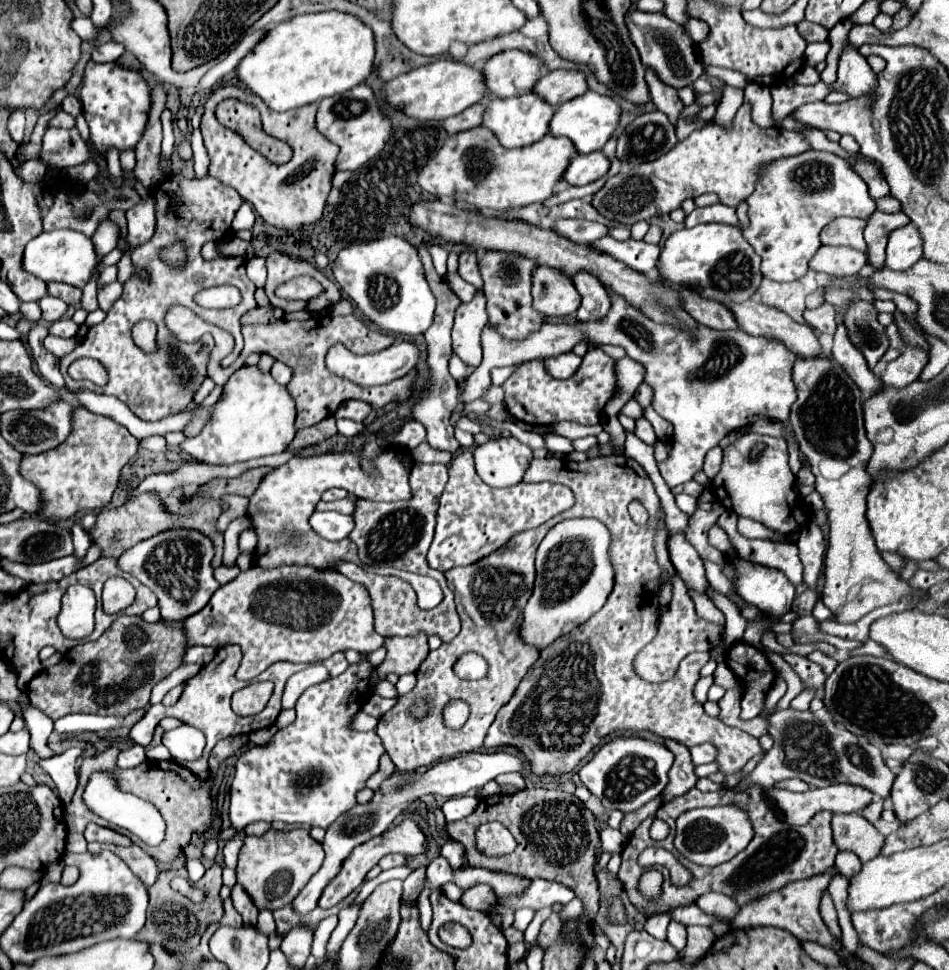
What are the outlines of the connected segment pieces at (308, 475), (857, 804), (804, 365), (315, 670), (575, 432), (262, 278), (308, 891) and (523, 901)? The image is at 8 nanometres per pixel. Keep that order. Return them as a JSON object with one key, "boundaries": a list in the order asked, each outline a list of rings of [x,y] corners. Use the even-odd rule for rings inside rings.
{"boundaries":[[[[388,448],[372,458],[372,466],[376,466],[376,474],[366,474],[360,468],[360,452],[326,452],[316,456],[294,456],[284,466],[278,466],[272,474],[268,474],[258,490],[250,496],[248,518],[254,524],[258,534],[258,546],[254,564],[316,564],[318,568],[332,568],[336,558],[342,560],[358,560],[356,546],[350,540],[330,542],[316,536],[308,524],[308,518],[314,512],[324,490],[338,486],[346,488],[354,498],[368,500],[408,500],[412,496],[412,488],[408,484],[410,464],[402,462],[402,454],[394,452],[398,448]]],[[[832,784],[818,790],[812,788],[802,794],[774,788],[770,796],[776,800],[786,822],[794,826],[806,824],[820,810],[830,810],[838,814],[862,812],[874,798],[872,792],[868,792],[866,788],[856,788],[848,784]]],[[[828,356],[798,358],[792,368],[792,382],[798,398],[790,408],[790,424],[796,432],[800,452],[816,476],[816,490],[828,510],[830,538],[824,558],[826,586],[822,602],[834,612],[838,622],[858,622],[870,610],[898,602],[914,592],[882,560],[866,522],[866,496],[872,484],[866,466],[872,456],[872,444],[864,432],[860,390],[844,368]],[[854,484],[866,490],[854,492]]],[[[312,664],[300,672],[296,672],[288,682],[286,682],[286,688],[284,688],[284,698],[282,698],[282,708],[294,708],[296,700],[300,698],[300,694],[314,686],[314,684],[320,684],[324,680],[328,680],[328,670],[322,666],[322,664]]],[[[556,422],[552,424],[552,432],[558,436],[564,436],[568,440],[576,440],[576,438],[584,438],[584,436],[598,436],[602,432],[602,426],[582,426],[576,422]]],[[[254,256],[245,263],[247,276],[257,288],[263,287],[266,281],[267,269],[265,263],[265,258],[260,258],[260,256]]],[[[498,750],[498,752],[468,752],[468,754],[460,754],[456,758],[450,758],[448,762],[438,762],[434,764],[428,772],[420,774],[420,772],[406,772],[400,776],[390,776],[388,780],[382,782],[380,790],[374,794],[372,802],[362,806],[358,804],[356,808],[352,808],[352,812],[340,816],[340,820],[336,820],[336,824],[332,824],[332,828],[328,828],[326,838],[322,842],[324,850],[326,850],[326,860],[320,868],[320,872],[316,872],[310,882],[306,884],[306,888],[296,896],[296,900],[292,902],[294,910],[300,914],[308,914],[316,908],[324,888],[338,876],[344,860],[352,854],[352,850],[364,842],[368,842],[374,836],[380,836],[382,832],[386,832],[394,818],[398,814],[402,814],[416,798],[424,796],[424,794],[442,794],[446,798],[452,796],[464,796],[470,794],[478,788],[482,788],[486,782],[494,780],[498,774],[504,772],[522,772],[526,770],[524,758],[518,752],[510,752],[510,750]]],[[[532,880],[532,888],[528,888],[528,892],[524,894],[524,898],[520,898],[520,902],[516,900],[516,908],[526,906],[526,908],[548,908],[554,904],[568,904],[570,902],[570,888],[564,888],[562,884],[556,882],[548,882],[548,880]]]]}

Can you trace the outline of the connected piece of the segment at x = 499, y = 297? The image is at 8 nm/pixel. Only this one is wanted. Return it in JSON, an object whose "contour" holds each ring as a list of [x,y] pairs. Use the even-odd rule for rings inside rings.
{"contour":[[[486,250],[478,258],[478,268],[484,280],[484,296],[486,296],[486,310],[490,316],[490,324],[496,326],[498,334],[506,340],[524,340],[532,332],[540,330],[544,324],[544,314],[536,312],[532,306],[532,272],[536,268],[536,260],[526,258],[516,252],[500,252],[500,250]]]}

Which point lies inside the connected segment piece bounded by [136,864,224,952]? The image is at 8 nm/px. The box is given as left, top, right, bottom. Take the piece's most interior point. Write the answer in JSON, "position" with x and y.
{"position":[182,922]}

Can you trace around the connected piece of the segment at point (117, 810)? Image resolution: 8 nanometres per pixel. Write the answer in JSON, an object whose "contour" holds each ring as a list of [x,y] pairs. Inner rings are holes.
{"contour":[[[94,772],[84,788],[84,794],[82,794],[82,800],[84,804],[100,818],[104,818],[106,822],[112,822],[132,834],[136,834],[142,842],[150,844],[150,846],[156,846],[164,840],[164,820],[160,816],[160,812],[156,812],[154,804],[148,804],[146,800],[140,800],[132,794],[126,794],[126,792],[120,792],[120,788],[116,786],[116,774],[114,772]]]}

